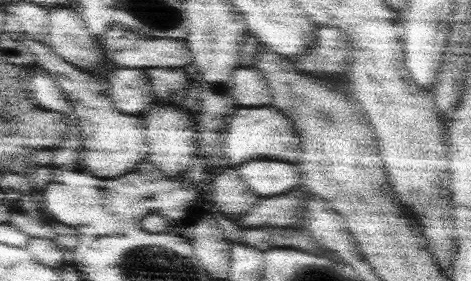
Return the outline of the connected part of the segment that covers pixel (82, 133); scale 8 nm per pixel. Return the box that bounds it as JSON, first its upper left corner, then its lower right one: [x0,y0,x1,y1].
[25,41,149,177]

